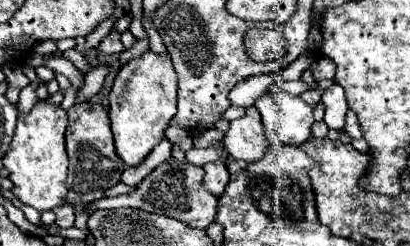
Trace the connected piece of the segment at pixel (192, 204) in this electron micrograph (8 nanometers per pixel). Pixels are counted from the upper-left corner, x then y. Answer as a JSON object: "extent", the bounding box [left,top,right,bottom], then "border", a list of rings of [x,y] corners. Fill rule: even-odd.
{"extent":[94,160,218,228],"border":[[[174,160],[164,162],[158,166],[152,174],[148,174],[136,188],[134,194],[128,196],[106,196],[94,202],[94,210],[108,210],[108,208],[120,208],[120,206],[130,206],[130,208],[140,208],[152,214],[164,214],[174,220],[180,220],[188,224],[190,228],[206,228],[208,224],[214,222],[216,218],[216,208],[218,200],[214,194],[210,194],[204,188],[204,170],[192,164],[178,164]]]}

